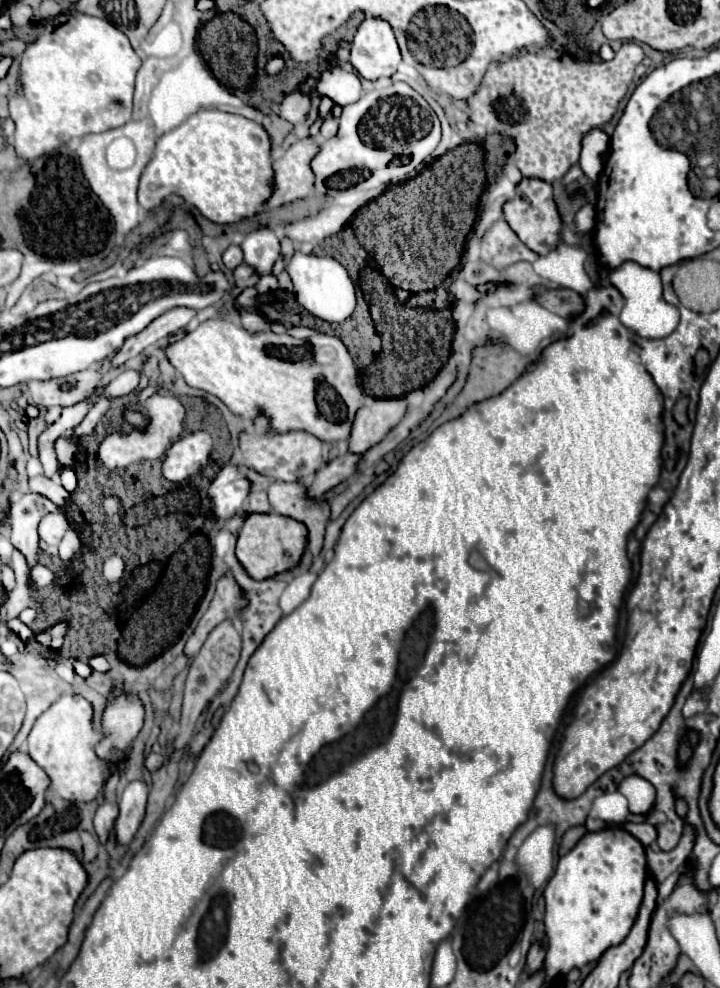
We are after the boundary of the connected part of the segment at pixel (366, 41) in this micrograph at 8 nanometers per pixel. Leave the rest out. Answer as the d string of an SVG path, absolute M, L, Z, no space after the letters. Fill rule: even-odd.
M366 17L352 41L350 63L366 79L390 77L402 61L396 37L388 21Z

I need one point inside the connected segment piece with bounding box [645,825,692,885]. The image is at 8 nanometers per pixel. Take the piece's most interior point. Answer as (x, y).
(661, 864)

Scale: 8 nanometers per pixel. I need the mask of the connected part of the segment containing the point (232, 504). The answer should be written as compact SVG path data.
M222 467L208 485L208 497L212 503L210 515L218 521L232 519L244 507L248 487L250 483L238 473L236 467Z

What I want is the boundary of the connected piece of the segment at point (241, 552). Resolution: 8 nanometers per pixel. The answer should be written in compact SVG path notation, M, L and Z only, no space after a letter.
M250 513L244 519L242 531L238 535L236 557L252 579L268 579L276 573L282 573L298 565L304 545L306 545L306 529L298 521L276 513Z

